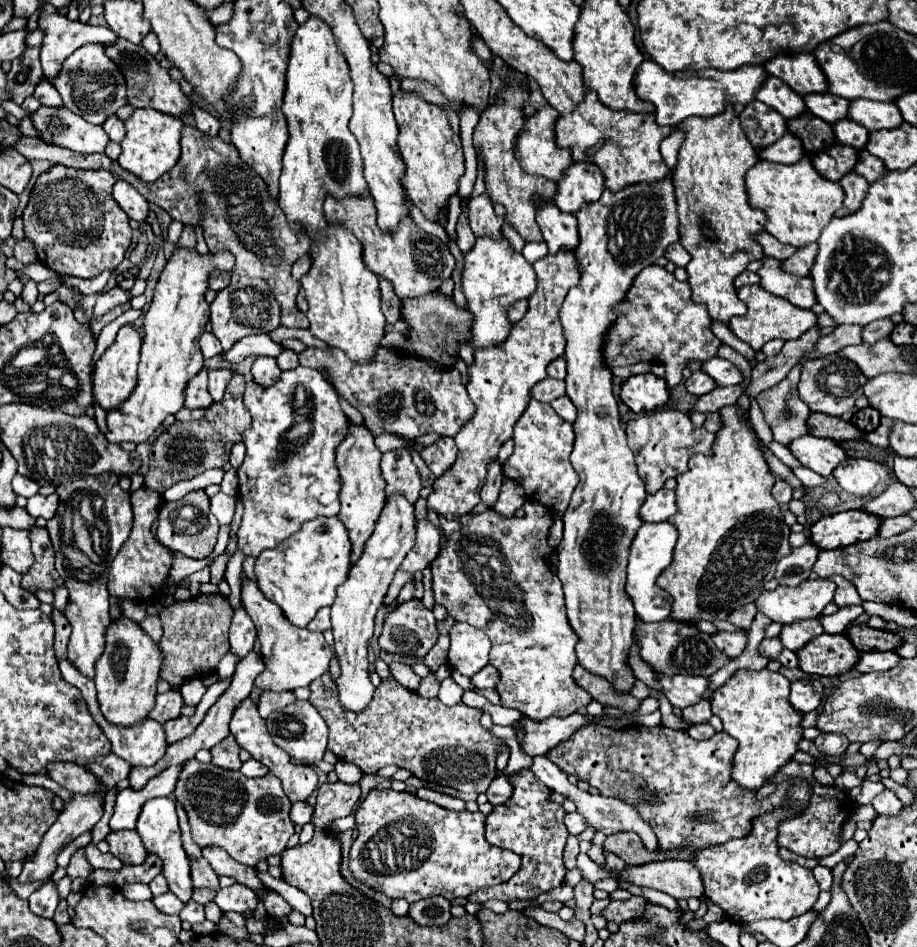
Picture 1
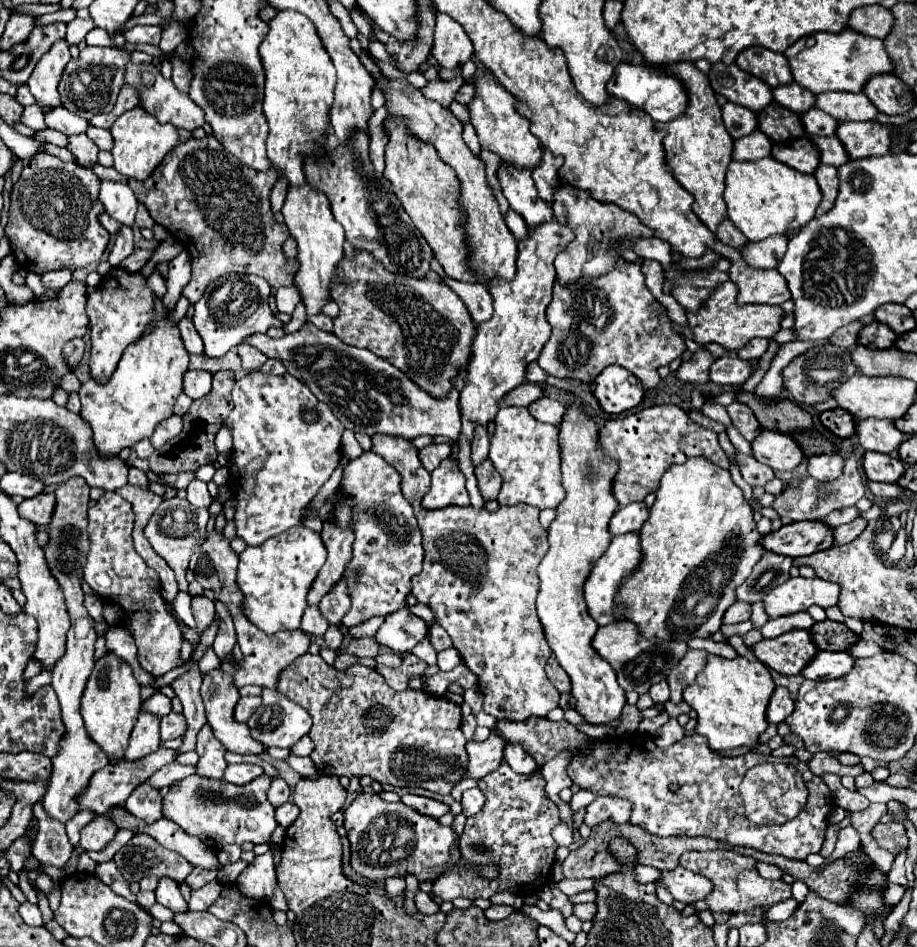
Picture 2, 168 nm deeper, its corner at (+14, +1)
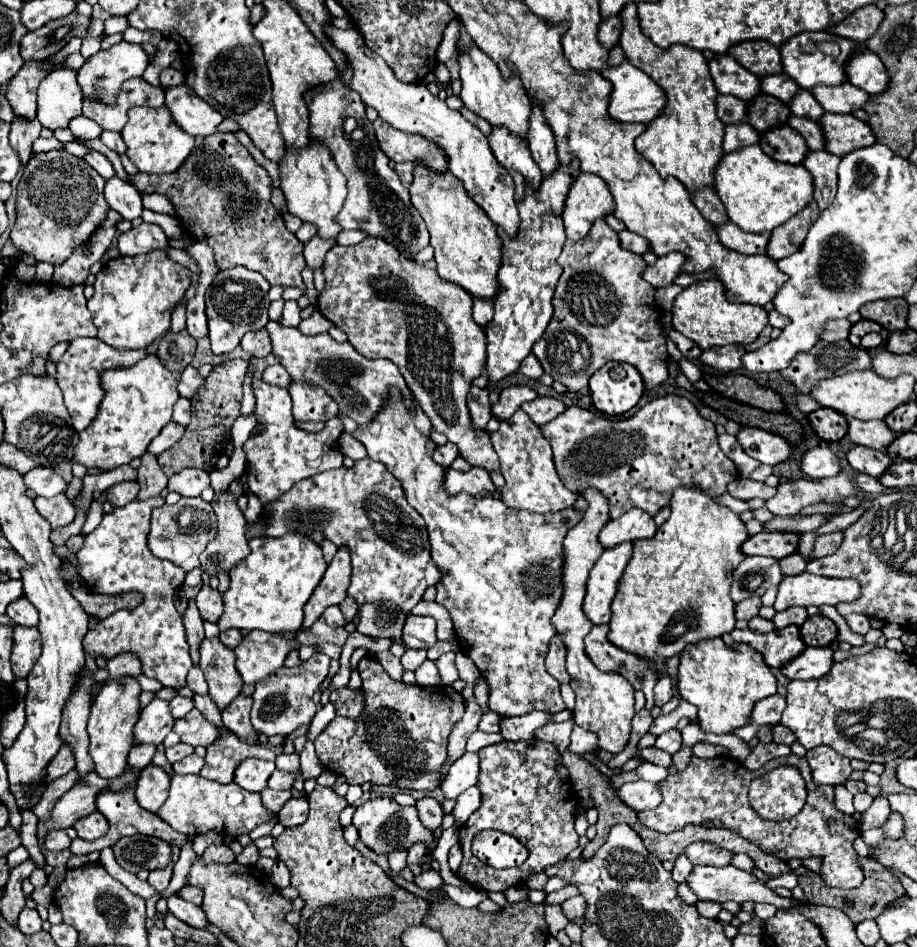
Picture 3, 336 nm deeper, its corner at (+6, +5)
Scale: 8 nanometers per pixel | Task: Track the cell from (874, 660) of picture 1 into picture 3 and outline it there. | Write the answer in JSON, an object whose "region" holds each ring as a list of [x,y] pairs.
{"region":[[[806,648],[800,656],[790,660],[790,664],[784,664],[780,672],[790,680],[812,680],[826,676],[832,664],[830,648]]]}

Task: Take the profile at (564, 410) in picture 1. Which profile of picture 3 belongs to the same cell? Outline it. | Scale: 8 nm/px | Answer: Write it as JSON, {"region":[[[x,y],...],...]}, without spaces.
{"region":[[[536,398],[532,402],[522,404],[522,410],[526,410],[526,414],[530,416],[530,420],[538,426],[554,420],[558,414],[562,414],[566,410],[566,406],[558,400],[558,398]]]}

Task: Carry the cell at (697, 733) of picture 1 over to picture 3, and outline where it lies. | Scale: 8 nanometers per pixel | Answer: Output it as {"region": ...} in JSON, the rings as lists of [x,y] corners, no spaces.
{"region":[[[676,728],[664,732],[664,734],[660,734],[656,738],[656,748],[664,750],[668,754],[676,754],[680,750],[680,744],[682,744],[682,736],[680,736],[680,732]]]}

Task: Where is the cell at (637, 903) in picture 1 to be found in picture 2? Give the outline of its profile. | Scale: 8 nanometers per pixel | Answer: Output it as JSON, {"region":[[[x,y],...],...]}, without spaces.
{"region":[[[576,904],[574,906],[574,916],[578,916],[582,922],[584,920],[594,920],[594,912],[596,912],[596,904]]]}

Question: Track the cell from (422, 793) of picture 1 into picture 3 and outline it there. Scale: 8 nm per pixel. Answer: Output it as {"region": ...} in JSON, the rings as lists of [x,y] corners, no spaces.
{"region":[[[422,798],[418,800],[416,804],[416,810],[418,810],[418,818],[422,820],[422,824],[430,830],[436,830],[440,824],[442,824],[442,806],[432,800],[432,798]]]}

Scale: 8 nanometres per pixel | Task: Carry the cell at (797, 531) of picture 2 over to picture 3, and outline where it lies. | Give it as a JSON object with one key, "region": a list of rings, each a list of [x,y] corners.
{"region":[[[760,532],[754,534],[742,544],[744,556],[770,556],[770,558],[786,558],[794,554],[798,548],[798,534],[788,532]]]}

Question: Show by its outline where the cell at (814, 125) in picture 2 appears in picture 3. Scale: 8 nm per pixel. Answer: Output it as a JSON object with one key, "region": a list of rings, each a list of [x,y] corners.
{"region":[[[800,88],[800,90],[794,94],[794,100],[790,100],[790,112],[796,114],[796,116],[804,116],[804,118],[808,118],[808,120],[818,122],[824,110],[822,110],[822,106],[814,100],[814,96],[812,96],[810,90],[802,90],[802,88]]]}

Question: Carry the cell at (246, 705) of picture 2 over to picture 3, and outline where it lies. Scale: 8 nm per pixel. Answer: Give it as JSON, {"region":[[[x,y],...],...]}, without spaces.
{"region":[[[242,694],[236,696],[222,710],[222,724],[230,732],[234,732],[242,742],[246,740],[246,744],[256,744],[258,738],[250,724],[250,708],[252,708],[252,700],[248,696],[242,696]]]}

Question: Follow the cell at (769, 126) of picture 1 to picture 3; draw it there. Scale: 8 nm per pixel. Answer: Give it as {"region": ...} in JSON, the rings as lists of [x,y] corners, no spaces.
{"region":[[[720,94],[716,98],[716,112],[724,124],[736,124],[746,118],[746,102],[734,96]]]}

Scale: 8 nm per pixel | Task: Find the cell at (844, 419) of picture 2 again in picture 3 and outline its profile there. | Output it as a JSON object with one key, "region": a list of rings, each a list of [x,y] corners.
{"region":[[[818,408],[808,414],[808,422],[818,438],[826,442],[838,442],[846,436],[846,418],[830,408]]]}

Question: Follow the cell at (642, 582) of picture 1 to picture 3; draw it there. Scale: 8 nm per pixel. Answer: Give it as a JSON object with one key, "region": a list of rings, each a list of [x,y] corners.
{"region":[[[630,542],[620,544],[616,548],[604,550],[604,554],[590,570],[582,610],[592,624],[608,624],[610,604],[630,556],[632,556],[632,544]]]}

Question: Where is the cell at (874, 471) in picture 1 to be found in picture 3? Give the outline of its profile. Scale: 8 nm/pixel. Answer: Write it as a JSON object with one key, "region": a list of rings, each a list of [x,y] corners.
{"region":[[[818,446],[818,448],[810,448],[802,456],[800,470],[808,478],[822,480],[822,478],[836,476],[840,472],[840,460],[828,446]]]}

